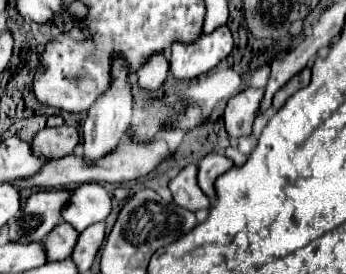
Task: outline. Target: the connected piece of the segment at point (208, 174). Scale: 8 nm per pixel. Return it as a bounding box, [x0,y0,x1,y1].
[197,153,233,199]

